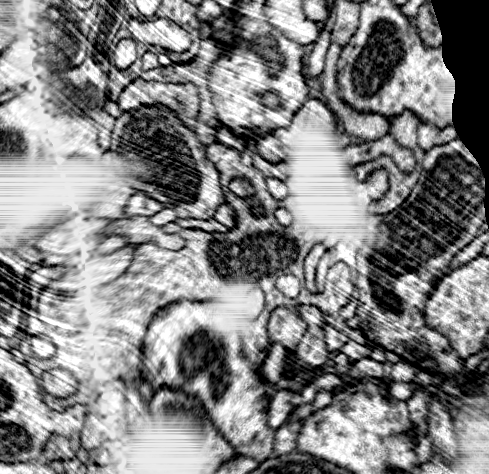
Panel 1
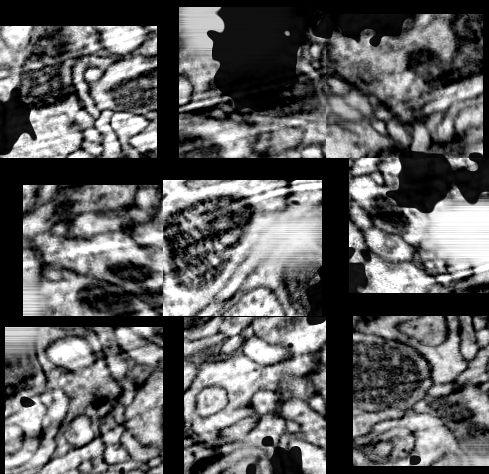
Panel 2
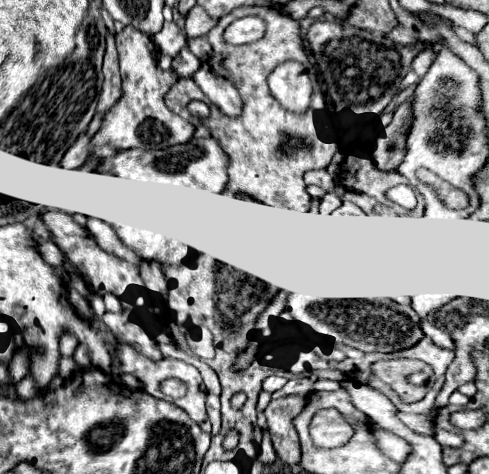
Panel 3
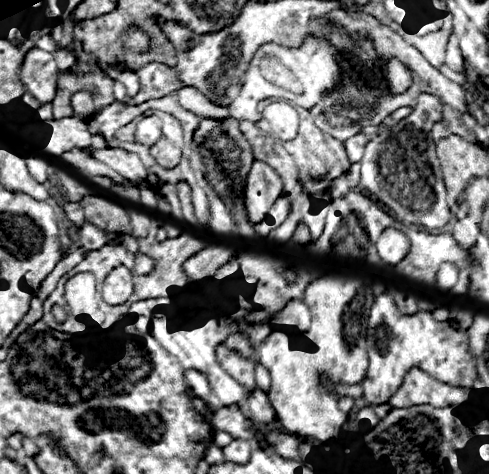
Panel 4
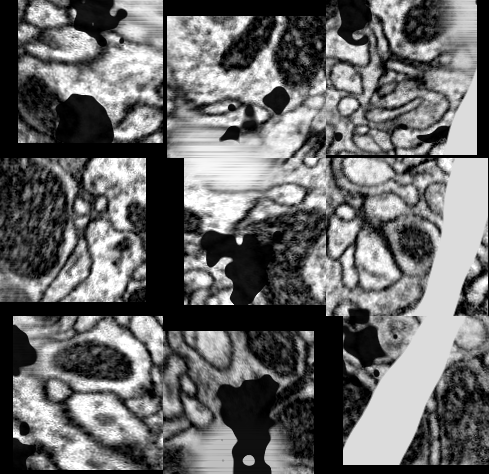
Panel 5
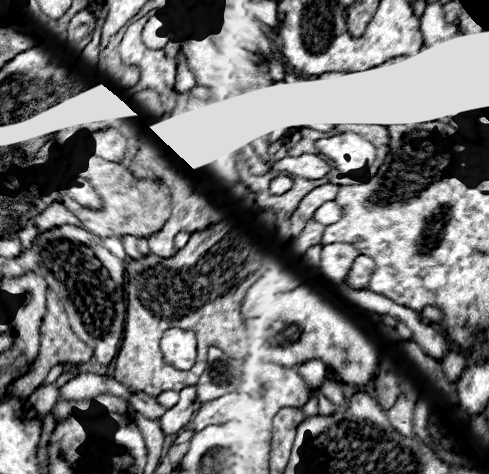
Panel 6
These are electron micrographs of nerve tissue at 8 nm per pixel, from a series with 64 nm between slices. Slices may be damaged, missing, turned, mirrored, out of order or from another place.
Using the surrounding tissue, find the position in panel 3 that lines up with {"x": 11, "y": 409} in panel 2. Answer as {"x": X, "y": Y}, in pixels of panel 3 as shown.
{"x": 182, "y": 416}

